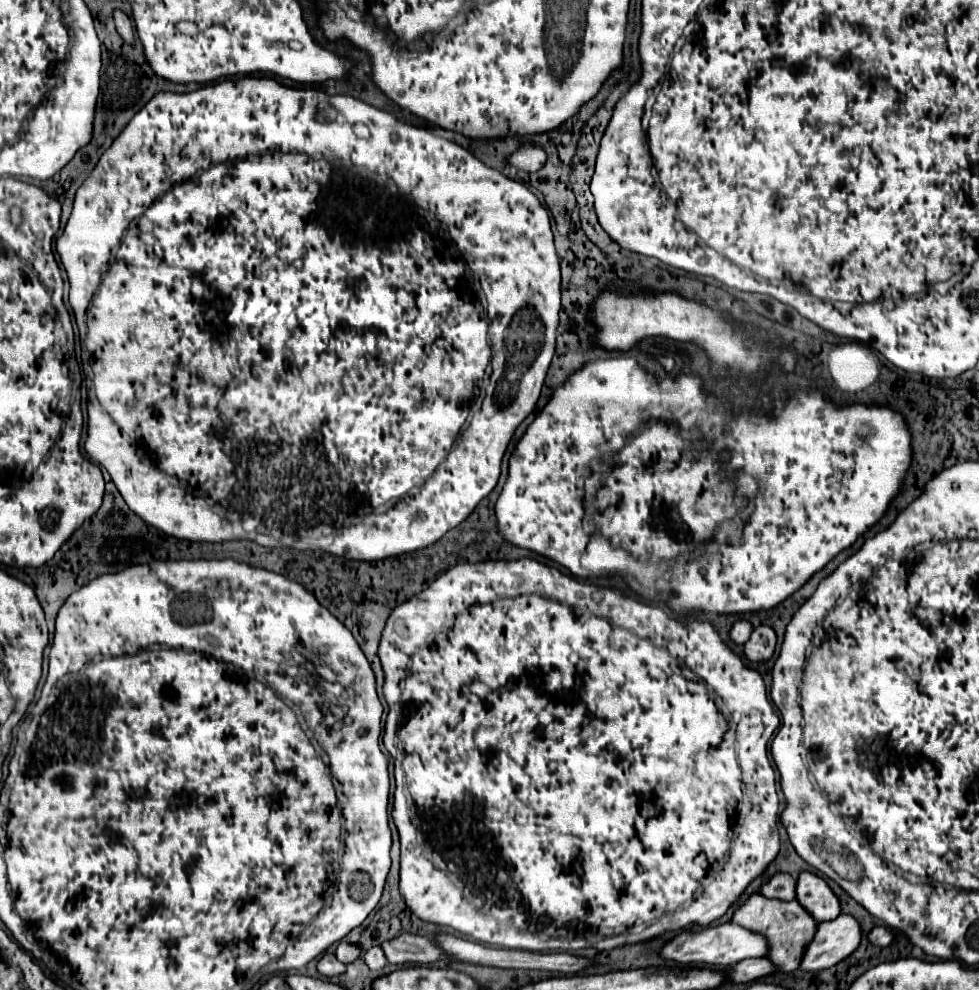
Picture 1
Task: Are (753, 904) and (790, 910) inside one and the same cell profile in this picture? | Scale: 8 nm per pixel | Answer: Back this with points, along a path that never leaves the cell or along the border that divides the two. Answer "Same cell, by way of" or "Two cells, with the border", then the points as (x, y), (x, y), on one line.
Same cell, by way of (759, 918), (788, 908)

